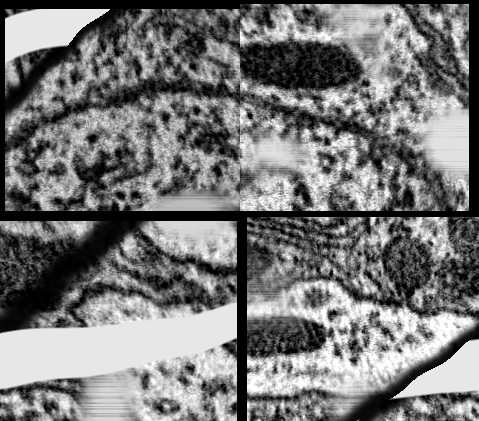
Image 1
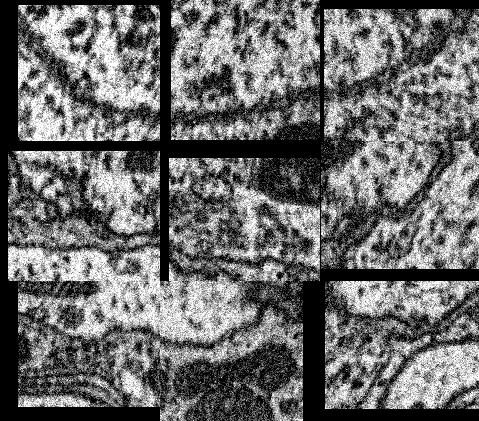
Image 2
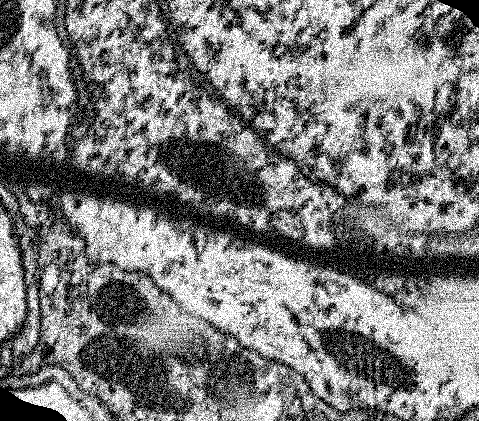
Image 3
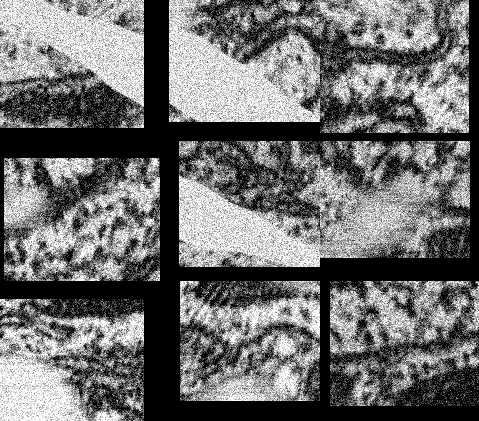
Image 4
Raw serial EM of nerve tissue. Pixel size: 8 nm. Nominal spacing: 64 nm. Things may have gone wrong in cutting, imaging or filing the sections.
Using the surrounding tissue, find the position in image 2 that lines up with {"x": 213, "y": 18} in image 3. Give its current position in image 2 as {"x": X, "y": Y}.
{"x": 359, "y": 32}

